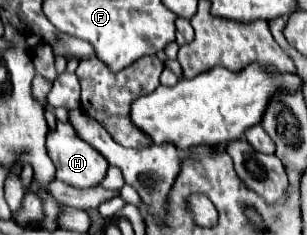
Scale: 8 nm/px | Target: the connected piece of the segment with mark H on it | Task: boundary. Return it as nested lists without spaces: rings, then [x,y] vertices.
[[[57,121],[55,129],[53,131],[47,131],[47,153],[55,165],[55,177],[71,187],[79,187],[79,189],[85,189],[85,187],[95,187],[99,185],[99,181],[105,177],[105,171],[107,171],[107,161],[101,153],[97,153],[97,149],[93,149],[89,143],[81,141],[73,129],[73,125],[69,123],[61,123]]]

